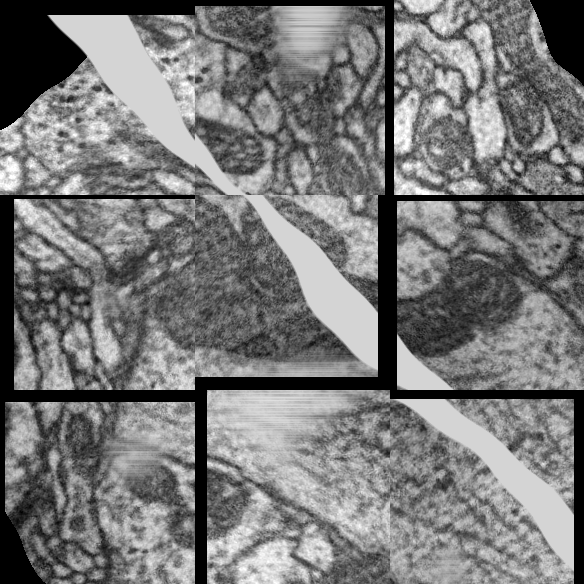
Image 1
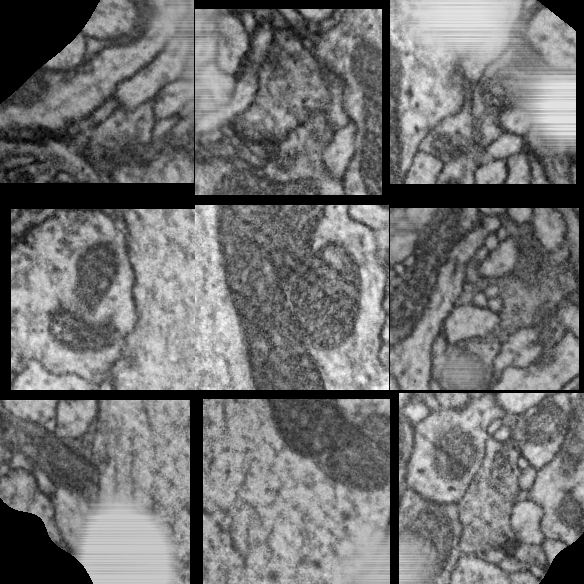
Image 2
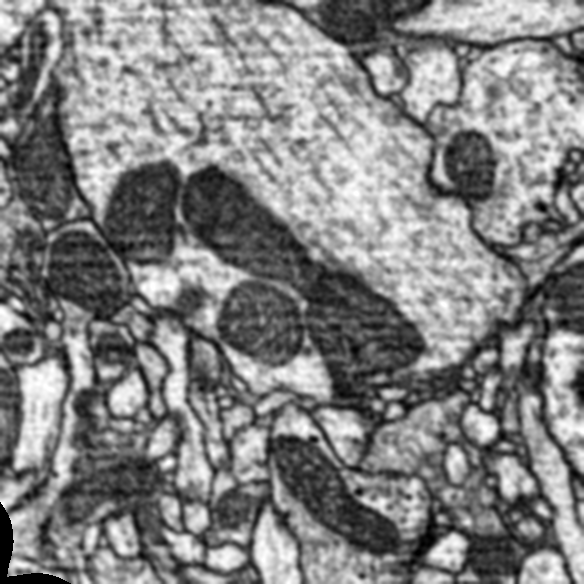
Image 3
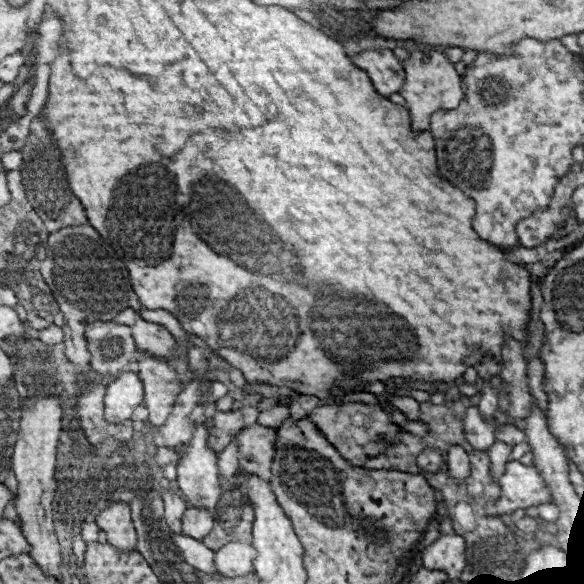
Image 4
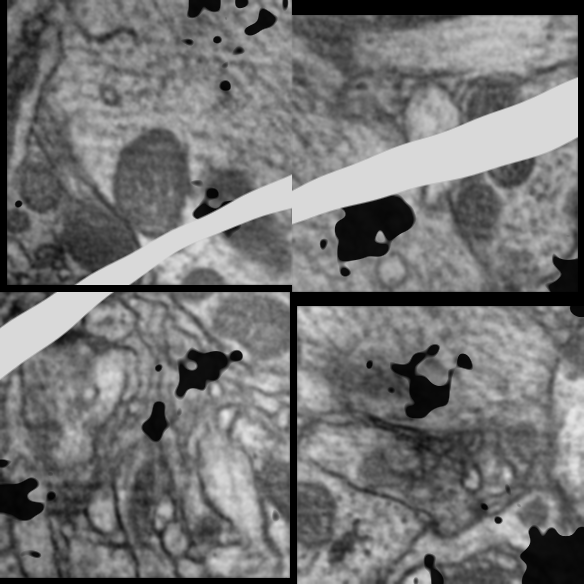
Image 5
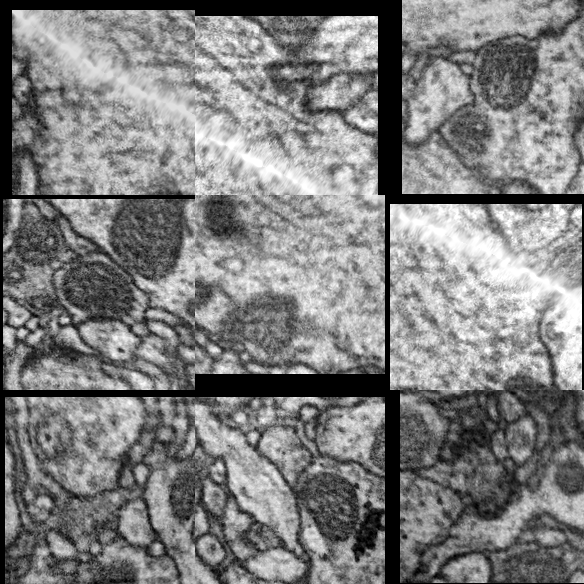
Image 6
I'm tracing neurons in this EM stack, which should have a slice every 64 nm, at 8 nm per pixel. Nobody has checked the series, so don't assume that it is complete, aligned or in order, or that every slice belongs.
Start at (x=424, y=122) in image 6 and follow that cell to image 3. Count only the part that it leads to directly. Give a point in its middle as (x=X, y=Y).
(x=434, y=79)

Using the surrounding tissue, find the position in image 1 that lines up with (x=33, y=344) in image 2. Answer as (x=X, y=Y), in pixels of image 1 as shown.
(x=211, y=561)

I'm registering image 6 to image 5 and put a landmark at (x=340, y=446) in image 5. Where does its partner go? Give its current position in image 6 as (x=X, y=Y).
(x=353, y=429)

